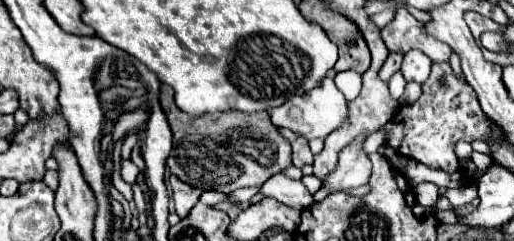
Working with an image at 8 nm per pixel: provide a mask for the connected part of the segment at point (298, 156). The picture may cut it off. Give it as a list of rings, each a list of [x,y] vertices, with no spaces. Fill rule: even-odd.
[[[281,128],[279,132],[281,132],[281,134],[291,142],[291,146],[293,146],[293,164],[295,164],[295,166],[303,168],[305,164],[311,164],[311,162],[313,162],[313,154],[311,154],[311,150],[309,150],[309,142],[307,142],[303,136],[299,136],[299,134],[295,134],[295,132],[287,130],[287,128]]]

